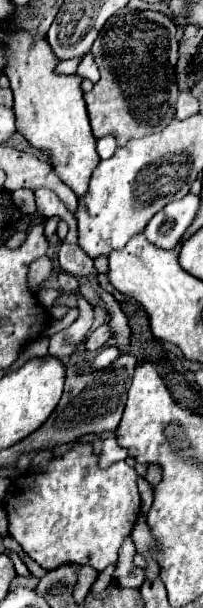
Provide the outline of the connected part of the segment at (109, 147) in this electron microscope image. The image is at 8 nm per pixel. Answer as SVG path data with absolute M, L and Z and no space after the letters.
M104 137L104 139L98 139L98 155L100 159L108 159L114 151L116 151L116 139L114 137Z

